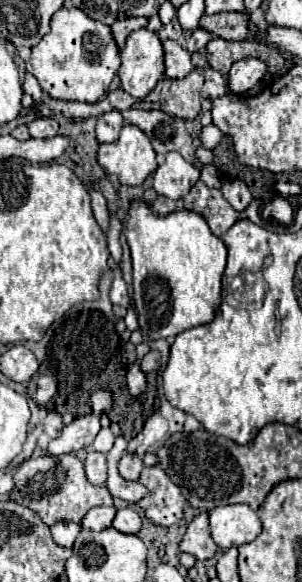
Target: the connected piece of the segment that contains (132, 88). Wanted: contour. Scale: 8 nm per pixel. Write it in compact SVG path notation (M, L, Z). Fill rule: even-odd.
M146 28L132 32L126 40L126 46L122 48L120 58L122 58L122 66L118 70L118 76L122 82L122 90L126 90L134 98L144 98L164 76L164 50L156 32L150 32Z

